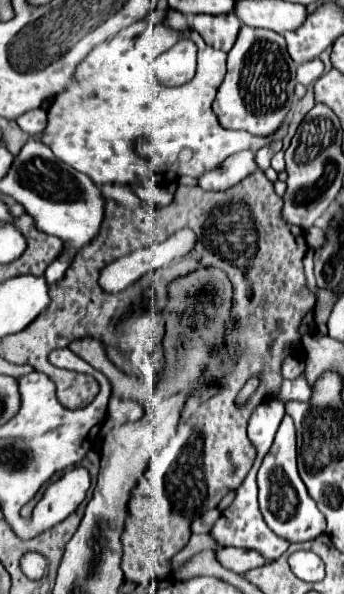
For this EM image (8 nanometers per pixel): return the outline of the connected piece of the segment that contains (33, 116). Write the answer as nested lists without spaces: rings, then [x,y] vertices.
[[[42,107],[32,109],[32,111],[26,111],[24,115],[20,115],[20,117],[16,119],[16,123],[18,123],[20,129],[26,131],[28,135],[40,133],[40,131],[46,127],[46,111],[44,111]]]

